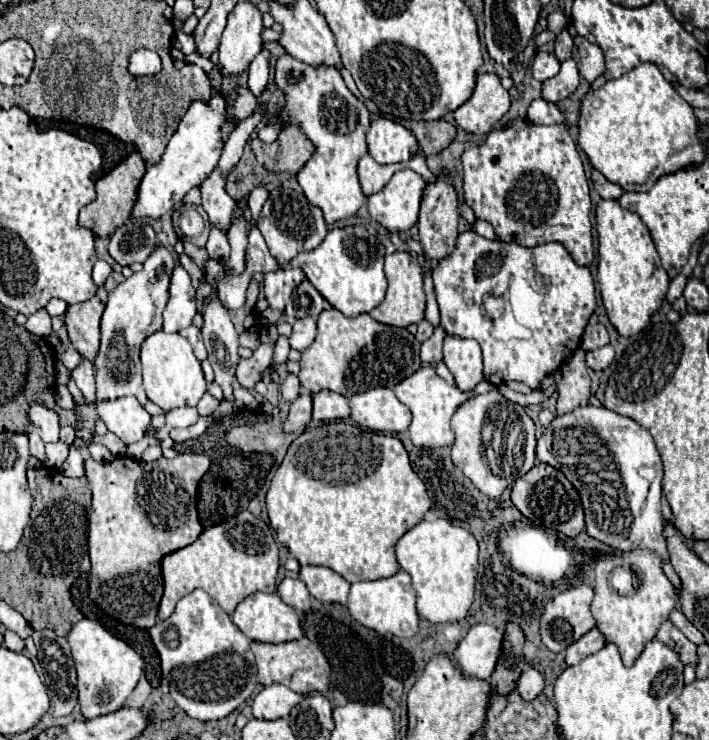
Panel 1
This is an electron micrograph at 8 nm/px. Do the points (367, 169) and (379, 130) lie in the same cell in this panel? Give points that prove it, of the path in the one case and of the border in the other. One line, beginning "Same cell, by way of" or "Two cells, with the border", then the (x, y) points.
Two cells, with the border (368, 154), (370, 154), (378, 163), (406, 163)

